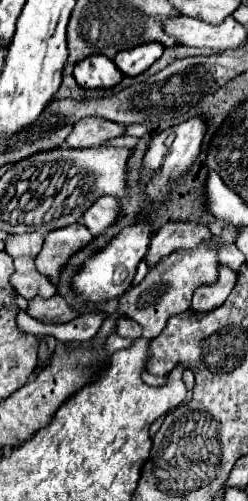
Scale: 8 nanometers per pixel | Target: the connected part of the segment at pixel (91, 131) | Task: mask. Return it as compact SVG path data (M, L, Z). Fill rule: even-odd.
M95 116L81 120L75 124L71 136L67 138L67 146L71 148L89 148L103 146L111 138L119 138L125 134L125 128L119 124L111 124L109 120L99 120Z

